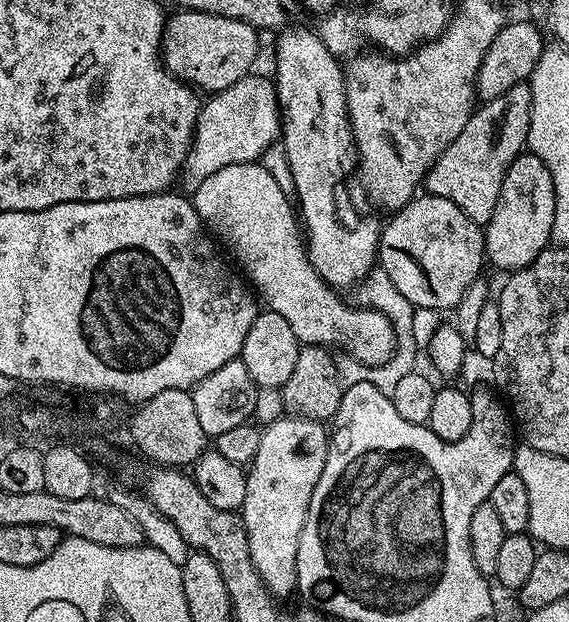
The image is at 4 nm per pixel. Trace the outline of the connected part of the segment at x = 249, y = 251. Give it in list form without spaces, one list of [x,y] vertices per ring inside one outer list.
[[[258,161],[232,163],[232,167],[220,167],[216,175],[208,175],[204,183],[192,190],[192,200],[202,224],[223,246],[226,244],[234,252],[233,260],[242,264],[241,272],[252,286],[253,292],[260,298],[261,304],[291,325],[299,346],[339,345],[345,356],[354,357],[360,364],[368,366],[383,365],[394,357],[394,351],[398,347],[398,336],[390,320],[375,309],[363,309],[353,304],[345,305],[338,298],[341,296],[336,290],[319,275],[316,267],[312,267],[310,257],[306,254],[304,233],[300,228],[295,206],[288,199],[284,199],[284,191],[280,191],[276,179],[272,179],[272,175],[268,175],[268,171]]]

